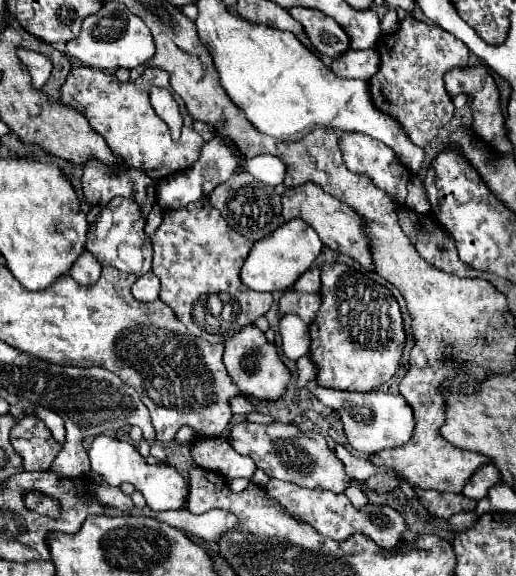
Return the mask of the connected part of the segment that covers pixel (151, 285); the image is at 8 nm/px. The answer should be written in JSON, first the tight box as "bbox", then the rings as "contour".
{"bbox":[131,272,159,302],"contour":[[[153,272],[139,276],[139,278],[135,280],[131,292],[133,292],[133,296],[135,296],[139,302],[157,300],[157,298],[159,298],[159,278],[157,278]]]}

